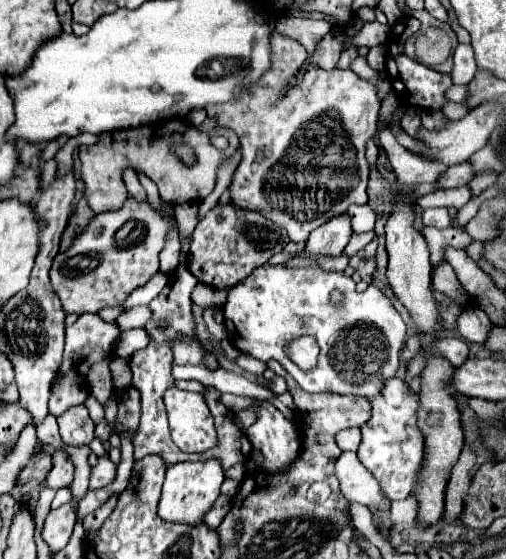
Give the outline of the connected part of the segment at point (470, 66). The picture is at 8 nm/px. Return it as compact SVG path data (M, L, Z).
M458 45L456 53L460 55L458 63L454 65L450 77L456 85L468 85L472 81L472 77L476 75L476 61L474 61L474 49L470 45Z

